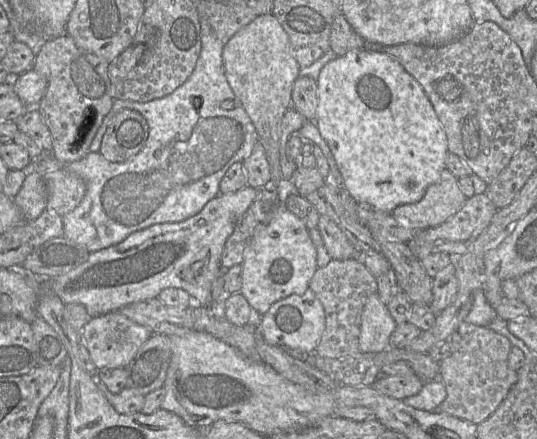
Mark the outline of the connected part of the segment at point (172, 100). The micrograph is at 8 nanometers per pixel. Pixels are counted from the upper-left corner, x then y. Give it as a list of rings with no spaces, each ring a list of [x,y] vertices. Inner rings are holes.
[[[206,17],[200,18],[201,52],[190,77],[172,93],[148,102],[115,100],[109,113],[104,117],[91,145],[90,151],[83,159],[61,165],[47,153],[32,160],[24,169],[44,173],[48,168],[63,166],[76,174],[86,184],[86,194],[81,203],[63,218],[63,236],[84,247],[90,253],[118,244],[133,232],[155,224],[180,222],[199,213],[204,206],[220,194],[220,182],[229,167],[235,162],[243,162],[254,145],[258,134],[243,106],[225,110],[221,107],[223,100],[235,100],[236,95],[225,75],[223,63],[224,43],[220,41]],[[131,109],[139,112],[147,121],[149,134],[144,147],[134,156],[121,163],[106,160],[98,151],[105,131],[112,119],[122,110]]]

